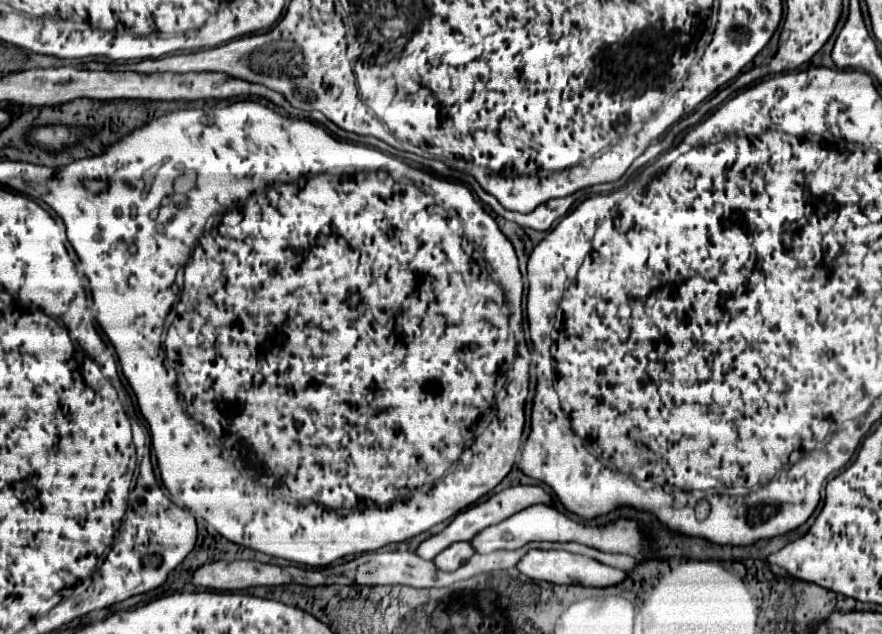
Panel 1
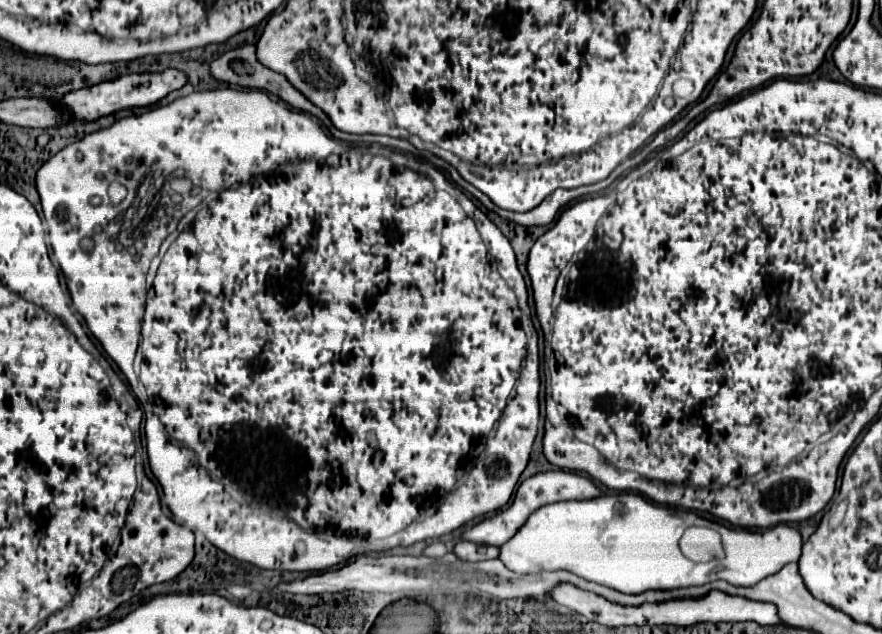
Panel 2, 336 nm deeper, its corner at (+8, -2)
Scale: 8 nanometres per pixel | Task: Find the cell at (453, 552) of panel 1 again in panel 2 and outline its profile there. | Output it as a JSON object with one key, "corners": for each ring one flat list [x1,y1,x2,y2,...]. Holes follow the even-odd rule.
{"corners":[[462,540,454,546,454,552,458,558,468,560,468,562,476,562,476,560,490,560,490,558,498,558,498,548,496,546,486,546,486,544,476,544,470,540]]}

